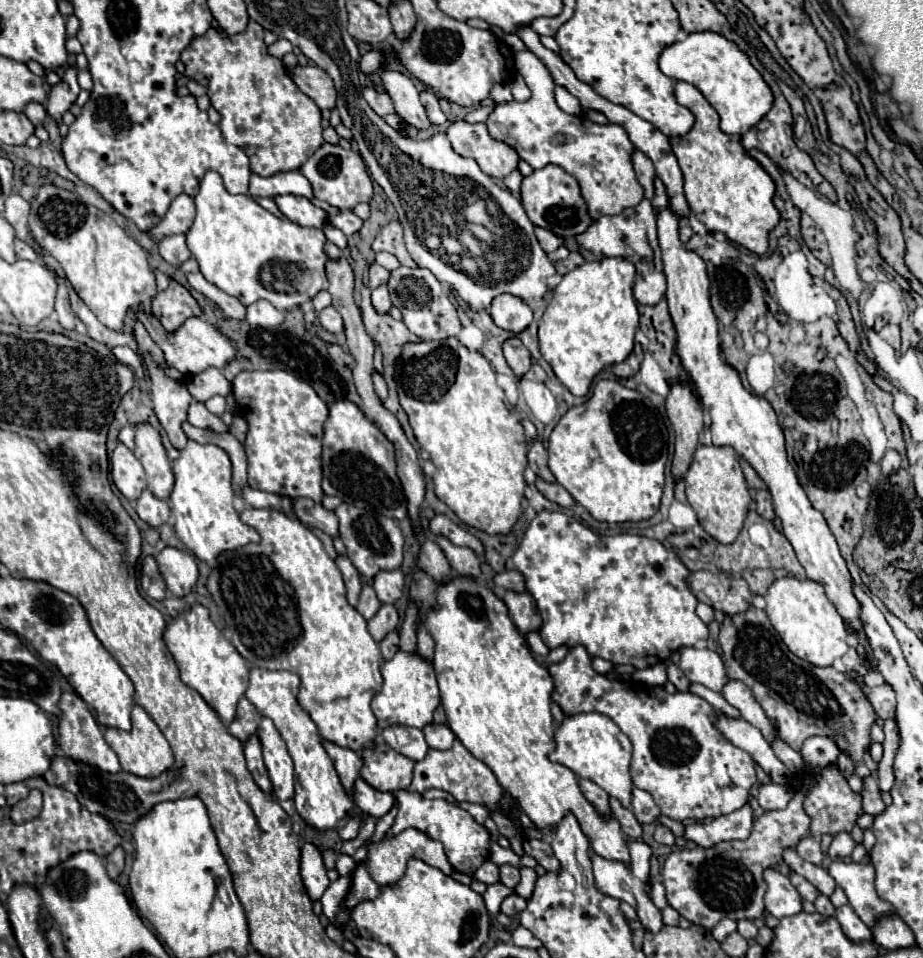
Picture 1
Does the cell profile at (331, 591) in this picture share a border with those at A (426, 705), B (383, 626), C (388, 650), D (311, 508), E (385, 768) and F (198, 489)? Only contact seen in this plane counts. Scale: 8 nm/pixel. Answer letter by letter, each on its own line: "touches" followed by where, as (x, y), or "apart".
A: touches (375, 694)
B: touches (370, 634)
C: touches (380, 652)
D: touches (303, 522)
E: touches (371, 744)
F: touches (249, 542)

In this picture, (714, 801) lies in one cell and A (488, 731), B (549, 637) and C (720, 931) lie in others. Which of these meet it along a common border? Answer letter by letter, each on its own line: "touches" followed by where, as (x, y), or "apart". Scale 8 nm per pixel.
A: touches (552, 681)
B: touches (584, 648)
C: apart

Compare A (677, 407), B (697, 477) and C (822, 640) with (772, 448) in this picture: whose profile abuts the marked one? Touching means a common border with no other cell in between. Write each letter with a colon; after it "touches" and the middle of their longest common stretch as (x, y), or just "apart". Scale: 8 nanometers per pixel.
A: touches (699, 403)
B: touches (728, 446)
C: touches (826, 597)

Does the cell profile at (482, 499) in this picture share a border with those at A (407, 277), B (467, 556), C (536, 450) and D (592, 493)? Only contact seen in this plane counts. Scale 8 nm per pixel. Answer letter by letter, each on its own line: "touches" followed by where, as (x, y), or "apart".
A: touches (438, 339)
B: apart
C: touches (527, 457)
D: apart

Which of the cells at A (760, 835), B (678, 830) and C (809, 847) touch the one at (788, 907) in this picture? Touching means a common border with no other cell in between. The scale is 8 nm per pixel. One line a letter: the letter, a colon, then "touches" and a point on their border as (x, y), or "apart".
A: touches (766, 885)
B: apart
C: apart

